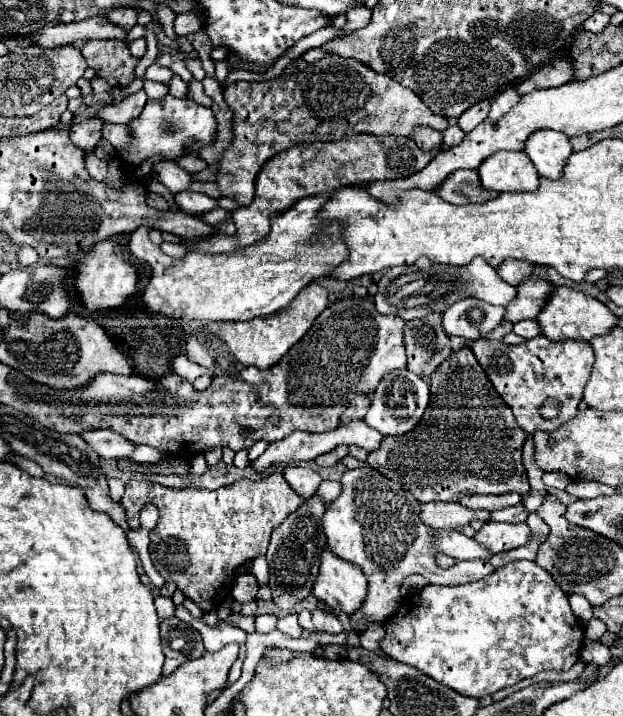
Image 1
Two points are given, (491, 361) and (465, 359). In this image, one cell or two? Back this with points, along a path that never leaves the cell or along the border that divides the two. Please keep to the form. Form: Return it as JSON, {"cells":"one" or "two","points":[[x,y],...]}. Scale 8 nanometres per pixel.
{"cells":"two","points":[[469,345],[471,350],[473,350],[473,354],[481,363],[482,369],[485,369],[486,375],[493,383],[495,390],[503,399]]}

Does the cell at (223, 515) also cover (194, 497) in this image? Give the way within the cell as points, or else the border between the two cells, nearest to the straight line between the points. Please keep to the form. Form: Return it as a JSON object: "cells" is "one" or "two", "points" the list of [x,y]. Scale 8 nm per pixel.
{"cells":"one","points":[[209,504]]}

